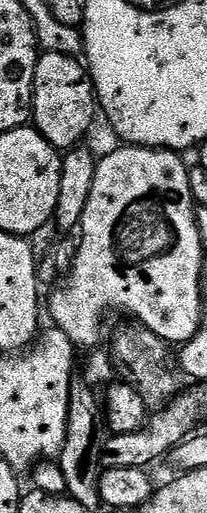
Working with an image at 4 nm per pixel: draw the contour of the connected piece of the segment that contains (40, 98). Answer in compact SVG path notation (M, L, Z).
M41 53L35 67L31 121L37 132L43 135L43 139L47 139L47 143L51 143L58 151L68 151L84 142L81 140L88 135L96 117L99 117L97 93L93 89L93 79L89 75L88 68L77 57L68 57L62 53Z

